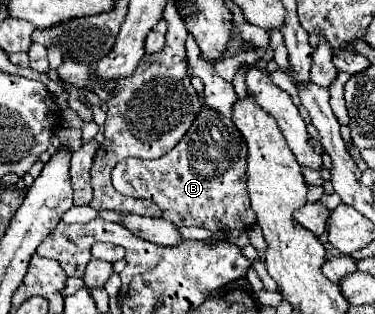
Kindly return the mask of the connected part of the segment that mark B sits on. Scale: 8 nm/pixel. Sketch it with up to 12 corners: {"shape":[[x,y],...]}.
{"shape":[[201,107],[173,151],[123,159],[121,195],[175,227],[255,223],[247,145]]}

